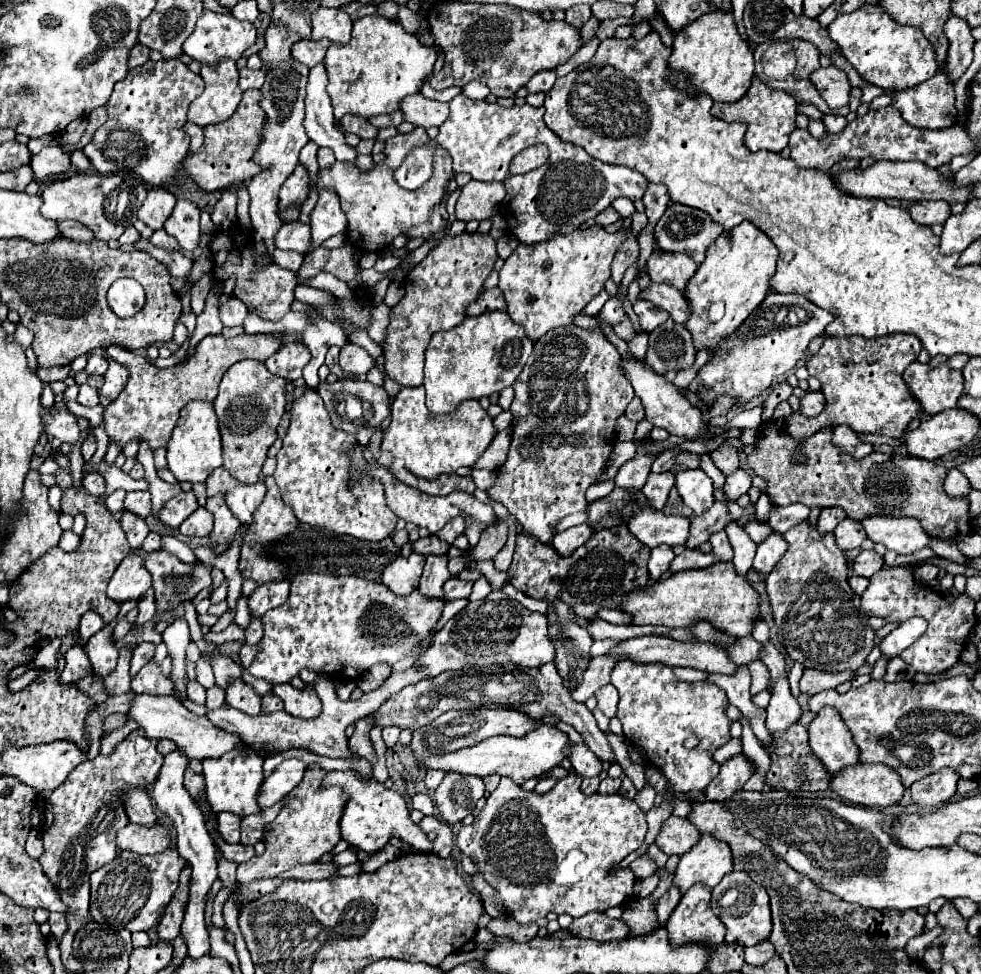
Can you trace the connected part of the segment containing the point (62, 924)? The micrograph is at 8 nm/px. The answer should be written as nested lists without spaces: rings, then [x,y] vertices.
[[[49,913],[49,921],[47,921],[47,923],[51,925],[51,935],[55,935],[57,941],[59,941],[61,935],[67,931],[65,915],[61,915],[61,913]]]

